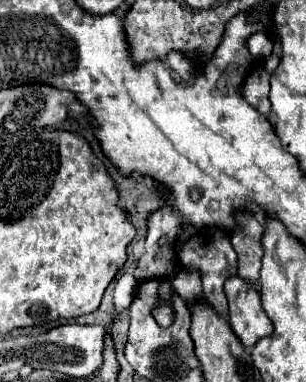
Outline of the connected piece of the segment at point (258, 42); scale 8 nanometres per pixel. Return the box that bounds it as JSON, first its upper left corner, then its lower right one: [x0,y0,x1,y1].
[247,31,273,59]

